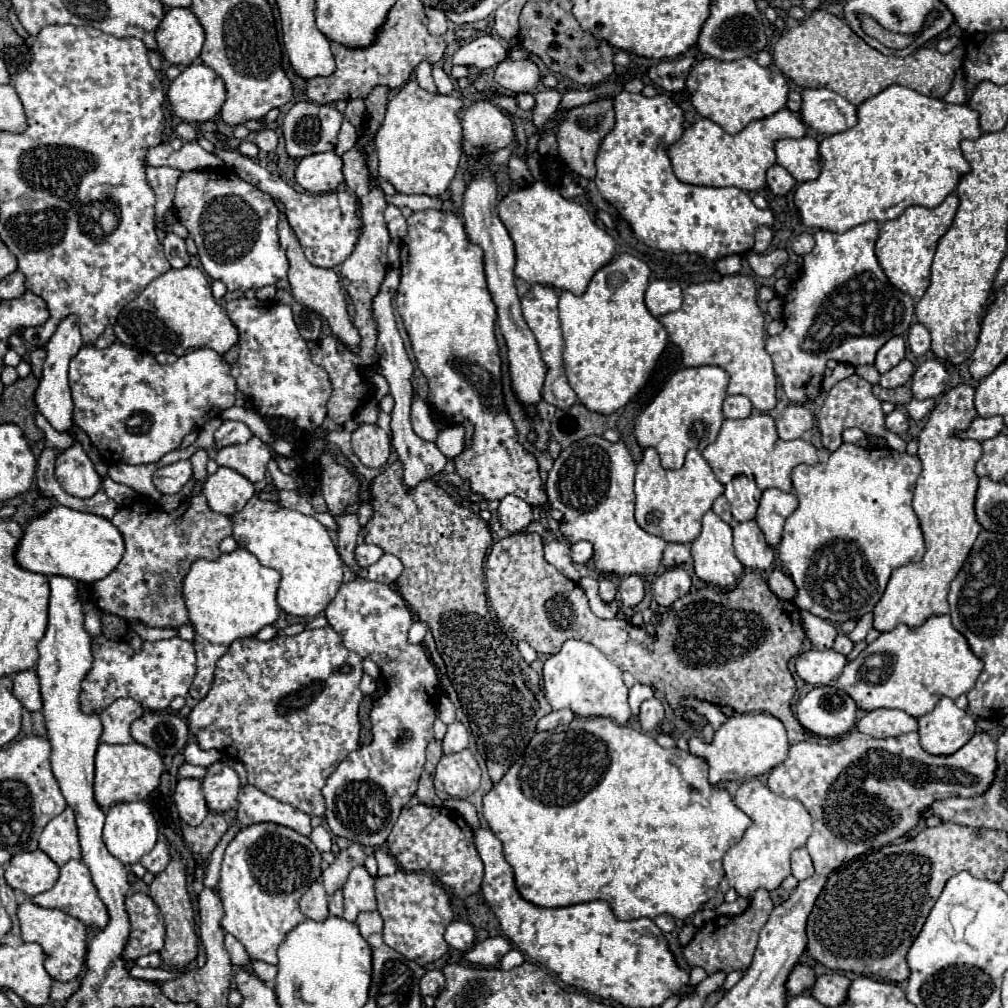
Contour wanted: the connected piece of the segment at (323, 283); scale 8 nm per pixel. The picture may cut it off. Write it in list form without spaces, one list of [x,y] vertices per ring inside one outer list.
[[[273,198],[273,200],[275,200],[275,204],[277,204],[279,216],[281,216],[281,218],[279,218],[279,238],[281,238],[281,248],[285,250],[285,254],[287,254],[287,258],[289,258],[289,284],[291,284],[291,294],[293,294],[293,298],[295,298],[299,304],[303,304],[303,306],[315,310],[317,314],[321,314],[321,316],[329,322],[333,334],[335,334],[343,344],[347,344],[351,350],[357,350],[357,346],[359,346],[359,334],[357,334],[357,328],[355,328],[355,326],[351,324],[351,320],[349,320],[347,302],[345,302],[343,288],[341,288],[341,284],[339,284],[339,276],[335,274],[335,270],[317,268],[317,266],[313,266],[313,264],[305,258],[305,254],[303,254],[303,250],[301,250],[301,244],[299,244],[295,232],[291,230],[289,222],[287,222],[287,218],[285,218],[285,206],[283,206],[283,202],[281,202],[279,198]]]

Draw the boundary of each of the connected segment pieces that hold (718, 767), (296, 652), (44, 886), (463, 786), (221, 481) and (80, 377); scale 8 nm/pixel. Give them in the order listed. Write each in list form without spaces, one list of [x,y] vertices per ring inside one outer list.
[[[735,714],[727,718],[719,730],[715,730],[711,742],[705,742],[703,738],[691,738],[689,752],[709,764],[709,784],[717,786],[719,782],[743,782],[745,778],[755,778],[769,772],[787,758],[789,742],[785,726],[779,718],[771,714]]]
[[[325,626],[325,628],[319,628],[319,630],[303,630],[297,636],[275,638],[275,640],[269,640],[269,642],[261,642],[257,638],[239,638],[229,646],[227,654],[219,658],[217,668],[215,668],[213,686],[211,686],[209,694],[191,710],[191,714],[187,718],[187,726],[189,726],[189,732],[195,736],[197,744],[203,750],[209,750],[209,748],[227,750],[229,754],[237,756],[245,764],[245,770],[249,774],[249,784],[253,784],[261,792],[277,798],[279,802],[291,804],[291,806],[299,808],[301,812],[307,812],[309,816],[311,816],[311,812],[325,812],[325,800],[321,796],[321,788],[325,786],[327,778],[335,772],[335,768],[347,758],[347,754],[359,748],[359,730],[361,730],[361,726],[359,726],[357,712],[359,712],[359,704],[363,700],[363,694],[359,690],[361,676],[363,676],[361,658],[355,652],[351,652],[351,650],[347,650],[343,646],[339,634],[331,626]]]
[[[41,850],[21,852],[11,858],[5,870],[5,880],[11,888],[23,890],[29,896],[37,896],[55,886],[59,878],[59,866]]]
[[[471,750],[447,754],[435,768],[435,788],[453,798],[471,796],[481,782],[481,768]]]
[[[219,468],[203,484],[203,494],[213,512],[231,516],[239,512],[255,494],[255,484],[231,468]]]
[[[113,342],[103,350],[83,346],[69,364],[69,386],[75,402],[73,422],[91,438],[109,466],[155,464],[167,452],[177,450],[189,432],[199,430],[205,422],[217,418],[221,410],[235,404],[235,380],[229,374],[229,364],[209,348],[189,352],[173,364],[157,364],[151,354],[143,354],[121,342]]]

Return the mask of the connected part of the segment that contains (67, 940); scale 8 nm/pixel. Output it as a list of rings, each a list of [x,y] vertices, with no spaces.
[[[29,896],[25,898],[25,902],[19,904],[17,918],[21,922],[21,938],[25,942],[37,942],[45,950],[47,954],[45,970],[53,980],[69,982],[79,976],[87,954],[87,928],[83,922],[65,914],[63,910],[49,910],[49,908],[37,906]]]

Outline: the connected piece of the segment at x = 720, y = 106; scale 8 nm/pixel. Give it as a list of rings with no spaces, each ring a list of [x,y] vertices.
[[[703,58],[693,66],[687,78],[687,88],[691,92],[695,110],[719,124],[729,134],[739,134],[747,124],[783,110],[789,94],[785,76],[777,70],[759,66],[753,58],[741,58],[733,62]]]

